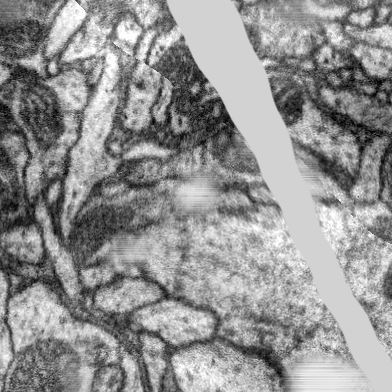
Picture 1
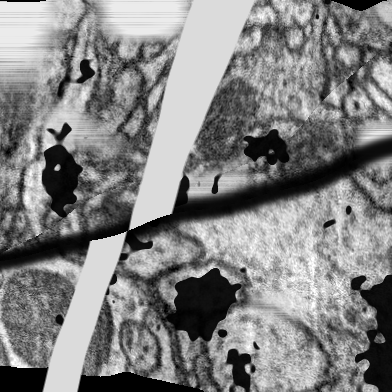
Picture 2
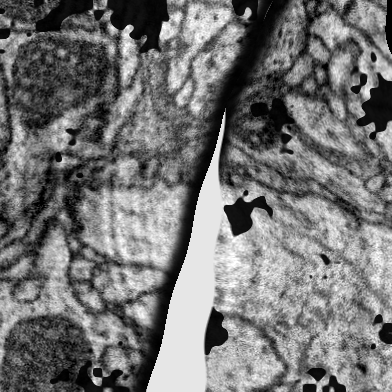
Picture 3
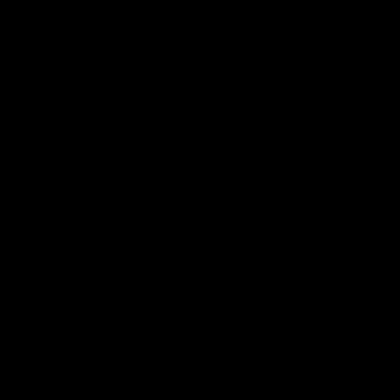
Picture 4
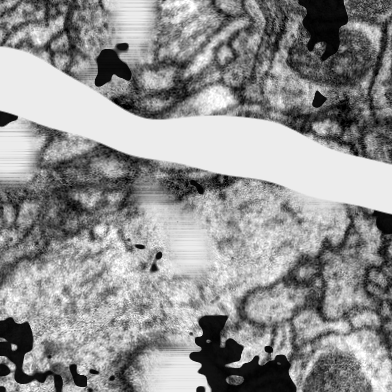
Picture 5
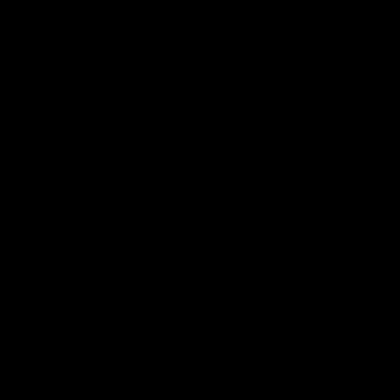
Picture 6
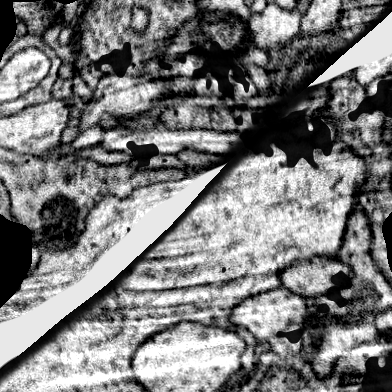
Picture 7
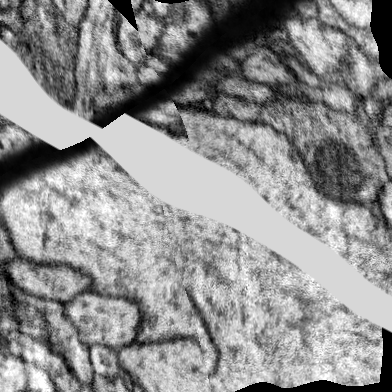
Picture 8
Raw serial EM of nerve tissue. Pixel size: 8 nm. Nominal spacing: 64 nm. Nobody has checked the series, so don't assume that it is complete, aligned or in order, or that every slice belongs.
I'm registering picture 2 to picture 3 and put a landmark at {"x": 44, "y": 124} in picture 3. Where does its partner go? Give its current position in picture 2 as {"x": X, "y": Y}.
{"x": 16, "y": 138}

